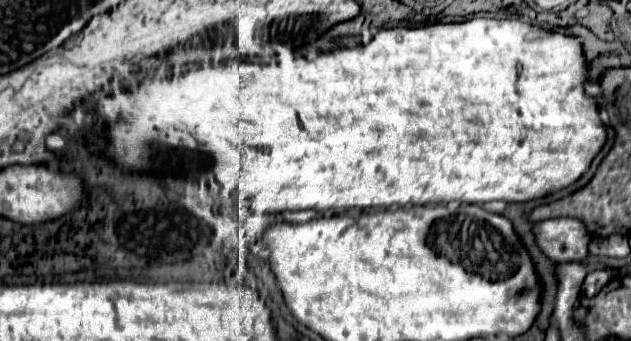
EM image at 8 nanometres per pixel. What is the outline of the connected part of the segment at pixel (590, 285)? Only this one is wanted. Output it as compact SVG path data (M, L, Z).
M593 271L593 273L589 273L587 277L585 277L585 281L583 281L583 287L581 287L581 293L585 295L585 297L595 297L603 287L605 287L605 283L611 279L611 275L607 273L607 271Z

